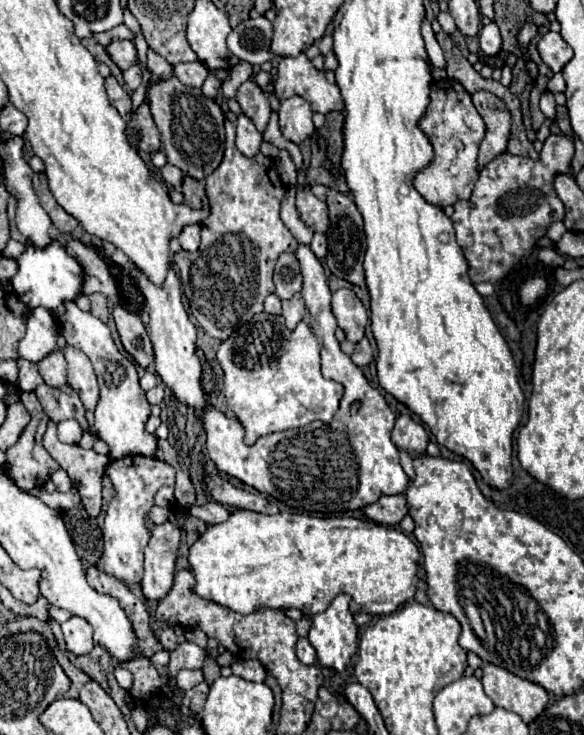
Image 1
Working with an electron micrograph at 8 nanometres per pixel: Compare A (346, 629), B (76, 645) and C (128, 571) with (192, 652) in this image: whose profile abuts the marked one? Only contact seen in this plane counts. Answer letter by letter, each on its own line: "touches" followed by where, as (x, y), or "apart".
A: apart
B: apart
C: apart

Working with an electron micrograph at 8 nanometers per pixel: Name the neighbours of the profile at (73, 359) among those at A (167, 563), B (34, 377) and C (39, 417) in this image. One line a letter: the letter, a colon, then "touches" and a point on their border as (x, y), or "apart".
A: apart
B: apart
C: apart

